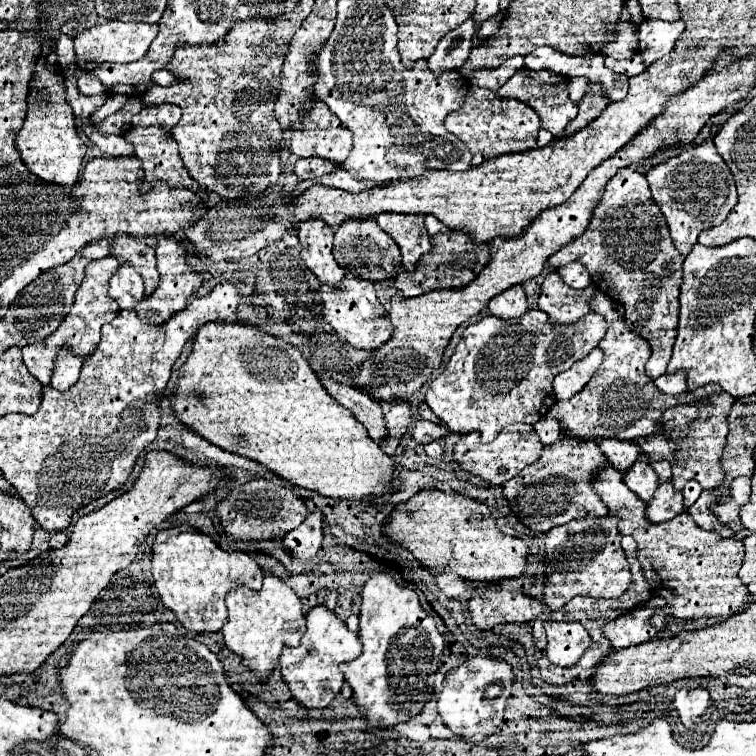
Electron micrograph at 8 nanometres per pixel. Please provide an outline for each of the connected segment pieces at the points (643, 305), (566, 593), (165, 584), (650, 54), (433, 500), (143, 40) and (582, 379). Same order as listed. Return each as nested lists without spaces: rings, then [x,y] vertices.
[[[632,166],[622,168],[608,182],[604,196],[594,210],[594,216],[590,220],[588,230],[580,238],[572,240],[564,248],[560,248],[556,254],[552,254],[548,262],[554,268],[560,268],[560,266],[566,266],[574,260],[582,262],[588,268],[588,272],[592,276],[592,284],[596,288],[600,288],[600,292],[604,292],[606,296],[610,296],[612,300],[616,300],[624,306],[626,326],[632,328],[636,334],[640,334],[652,348],[652,356],[646,364],[646,374],[650,378],[662,376],[666,372],[668,362],[670,362],[672,346],[674,346],[674,338],[676,338],[676,328],[678,328],[678,308],[680,308],[678,296],[680,296],[680,286],[682,286],[684,256],[676,250],[676,246],[672,246],[666,218],[664,218],[662,210],[656,206],[644,174],[636,172]]]
[[[612,516],[574,520],[556,526],[544,534],[544,604],[550,610],[560,610],[576,596],[590,598],[620,598],[630,586],[630,568],[626,554],[620,546],[618,520]]]
[[[188,524],[158,532],[152,546],[152,576],[164,608],[172,610],[178,622],[194,632],[220,632],[226,622],[226,594],[236,586],[260,590],[262,570],[246,552],[224,552],[210,538]]]
[[[644,20],[638,26],[638,36],[640,36],[640,54],[644,58],[644,64],[650,66],[654,64],[658,58],[666,56],[676,38],[682,34],[684,30],[684,22],[676,20],[676,22],[662,22],[662,20]]]
[[[422,488],[390,512],[382,532],[390,542],[410,550],[412,556],[434,574],[454,572],[462,580],[496,582],[502,578],[516,578],[526,568],[526,542],[522,538],[504,536],[496,528],[488,506],[456,492]]]
[[[110,20],[106,24],[96,24],[84,32],[78,32],[74,40],[76,64],[80,70],[94,70],[102,62],[134,62],[148,52],[150,42],[156,38],[158,26],[156,24],[142,24],[142,22],[120,22]]]
[[[594,348],[584,360],[576,362],[568,372],[562,372],[554,378],[554,394],[558,400],[568,400],[578,394],[588,380],[594,376],[596,368],[602,364],[602,352]]]

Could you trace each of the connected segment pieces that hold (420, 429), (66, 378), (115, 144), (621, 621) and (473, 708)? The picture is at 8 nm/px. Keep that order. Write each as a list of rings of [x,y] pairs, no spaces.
[[[428,420],[416,422],[416,426],[412,430],[412,438],[416,444],[428,444],[432,440],[444,438],[446,434],[448,434],[448,428],[444,424],[436,424],[436,422],[428,422]]]
[[[62,350],[60,356],[56,358],[56,368],[54,368],[54,376],[52,376],[52,386],[56,390],[68,390],[70,386],[74,386],[74,382],[78,382],[80,376],[80,368],[82,368],[82,358],[74,356],[72,352]]]
[[[90,119],[82,120],[80,128],[82,128],[82,134],[86,134],[89,140],[107,156],[131,156],[134,154],[134,147],[123,136],[98,134],[99,132],[94,130]]]
[[[652,598],[644,608],[634,608],[632,614],[622,614],[608,624],[604,624],[602,634],[610,640],[614,650],[630,648],[656,638],[656,630],[650,624],[652,610],[662,608],[666,602],[660,598]]]
[[[472,656],[460,668],[454,668],[444,676],[442,692],[438,694],[438,714],[442,724],[462,740],[482,742],[496,732],[502,724],[502,714],[512,688],[512,668],[506,662],[498,662],[486,656]]]

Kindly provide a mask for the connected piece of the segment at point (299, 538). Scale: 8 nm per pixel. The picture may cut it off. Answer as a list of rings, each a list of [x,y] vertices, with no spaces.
[[[314,510],[296,530],[288,532],[282,538],[282,548],[286,552],[298,556],[300,560],[308,562],[320,550],[322,538],[324,538],[324,534],[322,534],[322,514],[318,510]]]

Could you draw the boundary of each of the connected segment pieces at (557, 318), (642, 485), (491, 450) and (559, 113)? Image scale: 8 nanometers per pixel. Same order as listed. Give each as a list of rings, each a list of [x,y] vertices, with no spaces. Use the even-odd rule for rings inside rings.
[[[552,272],[542,284],[542,294],[538,298],[538,308],[548,314],[550,324],[572,326],[584,314],[588,314],[590,292],[596,292],[592,286],[586,290],[572,290],[562,282],[562,278]]]
[[[636,460],[624,474],[626,486],[644,502],[648,502],[658,488],[658,476],[652,470],[650,462],[646,460]]]
[[[515,423],[506,426],[498,434],[498,438],[490,444],[480,442],[480,434],[476,431],[464,434],[460,442],[454,448],[454,460],[460,464],[462,470],[466,470],[472,476],[482,478],[488,484],[504,484],[506,480],[518,476],[528,464],[536,462],[542,454],[542,442],[536,434],[536,430],[530,424]]]
[[[522,68],[504,86],[500,86],[496,90],[496,94],[516,98],[520,102],[526,102],[530,108],[534,108],[538,112],[538,116],[540,116],[542,128],[548,130],[554,138],[562,138],[568,122],[574,120],[576,114],[578,114],[578,106],[568,98],[568,78],[552,74],[552,72],[546,72],[546,70],[534,72],[534,70]]]

